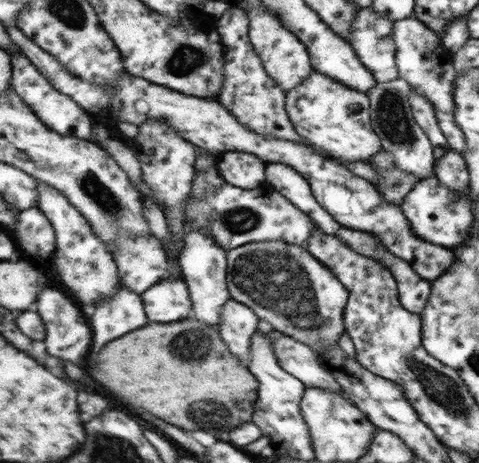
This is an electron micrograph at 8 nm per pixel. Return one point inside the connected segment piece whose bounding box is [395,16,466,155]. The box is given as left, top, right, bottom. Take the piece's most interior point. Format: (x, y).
(424, 63)

